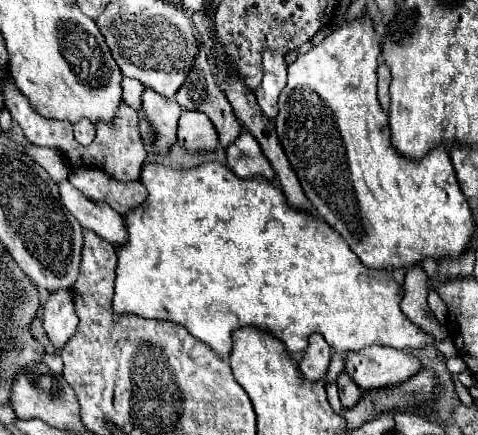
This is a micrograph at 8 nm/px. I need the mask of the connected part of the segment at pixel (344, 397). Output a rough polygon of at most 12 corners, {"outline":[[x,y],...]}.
{"outline":[[338,376],[338,392],[344,410],[360,402],[362,392],[344,376]]}

